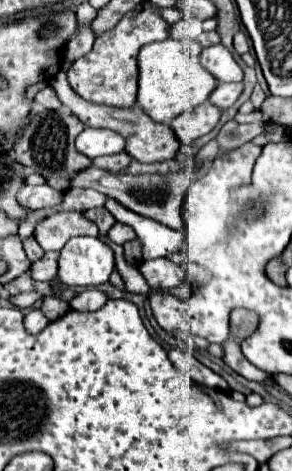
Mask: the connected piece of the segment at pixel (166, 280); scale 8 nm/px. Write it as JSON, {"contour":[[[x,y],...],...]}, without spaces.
{"contour":[[[169,258],[143,260],[139,264],[139,272],[145,276],[149,286],[161,288],[161,290],[169,290],[169,288],[177,286],[185,278],[183,264],[175,264]]]}

